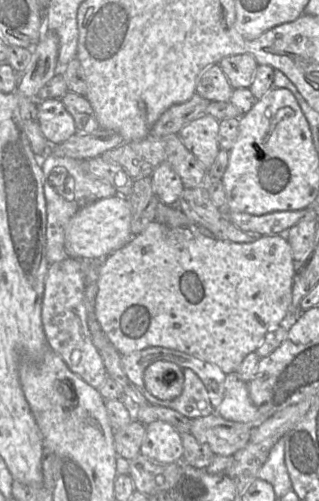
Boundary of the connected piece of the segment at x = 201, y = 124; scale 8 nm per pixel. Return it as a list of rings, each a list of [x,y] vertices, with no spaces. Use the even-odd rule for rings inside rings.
[[[204,114],[184,125],[177,133],[207,171],[220,150],[219,122],[217,118]]]

